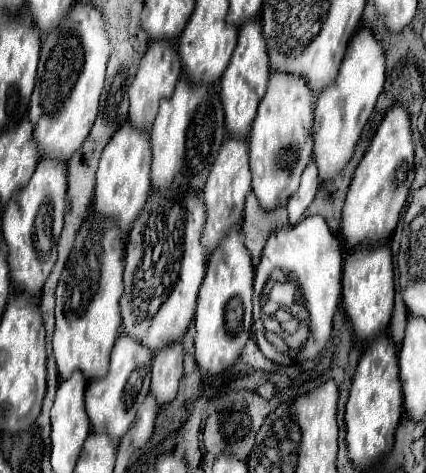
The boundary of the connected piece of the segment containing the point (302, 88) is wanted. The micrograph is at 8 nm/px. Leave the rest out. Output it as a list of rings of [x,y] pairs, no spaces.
[[[271,72],[269,76],[269,88],[267,94],[263,96],[257,116],[251,124],[251,132],[249,132],[249,166],[251,166],[251,174],[253,174],[253,192],[261,204],[261,208],[265,210],[273,210],[279,204],[287,202],[287,198],[297,190],[299,186],[299,178],[307,166],[307,162],[311,162],[311,154],[313,154],[313,108],[315,108],[315,94],[311,92],[307,80],[303,76],[293,76],[293,74],[283,74],[283,72]]]

